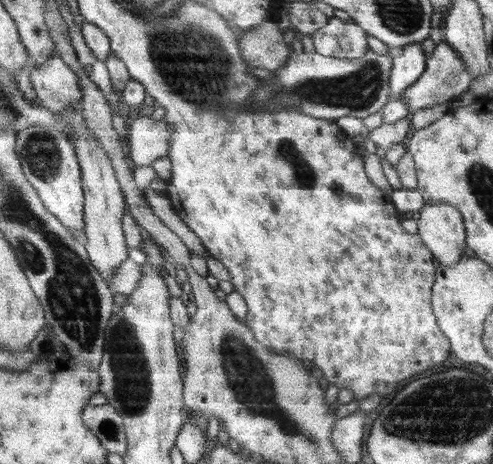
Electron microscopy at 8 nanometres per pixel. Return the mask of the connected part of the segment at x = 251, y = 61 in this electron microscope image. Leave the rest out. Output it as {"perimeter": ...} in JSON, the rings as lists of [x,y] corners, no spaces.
{"perimeter":[[[271,19],[239,33],[239,46],[240,57],[247,63],[247,67],[270,72],[283,67],[291,52],[277,29],[277,21]]]}

